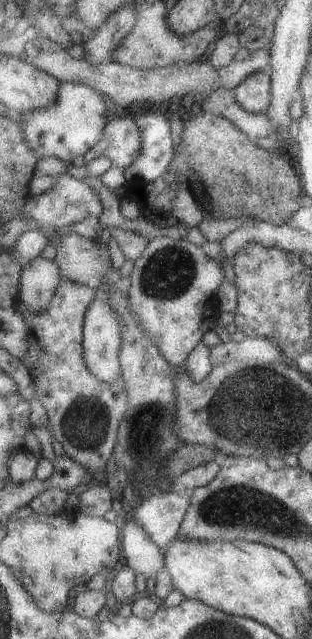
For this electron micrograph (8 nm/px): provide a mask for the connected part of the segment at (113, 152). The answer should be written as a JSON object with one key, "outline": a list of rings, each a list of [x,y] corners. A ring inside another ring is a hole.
{"outline":[[[122,116],[113,118],[111,123],[107,125],[106,133],[99,147],[105,151],[97,153],[97,149],[93,149],[95,159],[99,155],[106,155],[115,166],[126,169],[135,161],[139,161],[139,157],[143,157],[146,138],[143,137],[143,129],[139,127],[139,123],[135,123],[135,119]]]}

